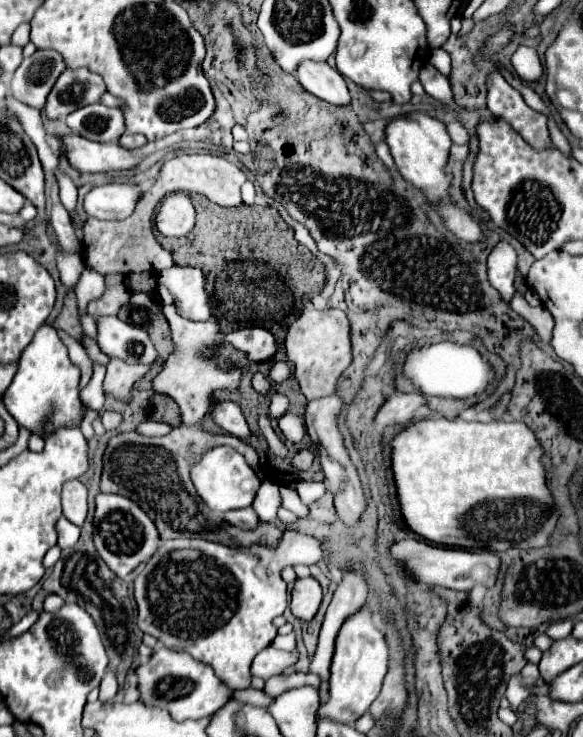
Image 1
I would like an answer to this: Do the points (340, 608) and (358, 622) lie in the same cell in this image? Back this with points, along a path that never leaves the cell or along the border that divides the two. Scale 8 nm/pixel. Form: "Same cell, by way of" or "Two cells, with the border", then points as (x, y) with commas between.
Two cells, with the border (328, 696), (328, 678), (330, 677), (332, 654), (335, 650), (336, 634), (340, 626), (347, 620), (347, 617), (356, 613), (360, 606), (368, 603)

